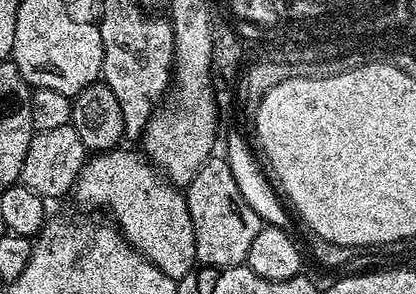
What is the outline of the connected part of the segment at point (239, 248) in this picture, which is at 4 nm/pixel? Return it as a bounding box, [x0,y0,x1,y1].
[185,155,264,269]

